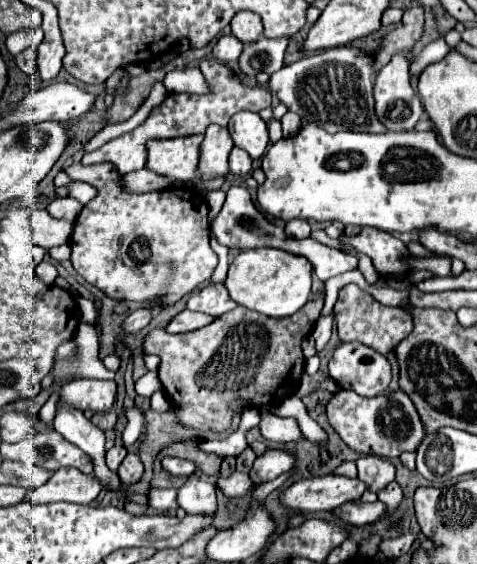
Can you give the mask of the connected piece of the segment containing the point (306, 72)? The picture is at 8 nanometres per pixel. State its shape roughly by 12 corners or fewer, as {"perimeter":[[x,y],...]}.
{"perimeter":[[352,46],[270,76],[288,110],[326,132],[386,132],[372,58]]}

